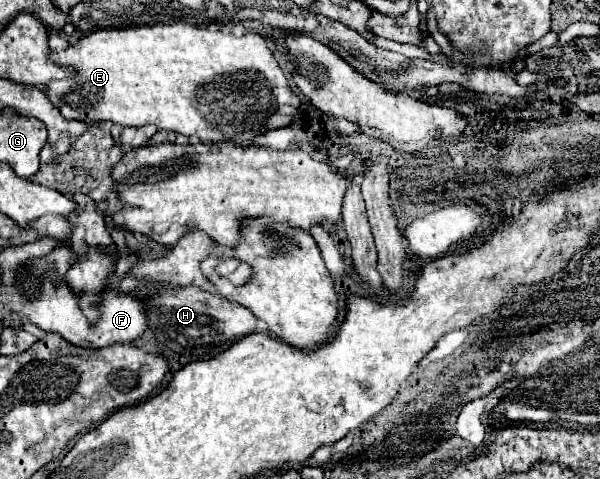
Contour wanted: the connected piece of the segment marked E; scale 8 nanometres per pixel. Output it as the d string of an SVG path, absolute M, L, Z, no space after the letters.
M171 23L171 25L141 25L141 27L125 27L125 29L99 29L93 31L85 37L81 37L75 45L71 43L67 49L51 49L51 59L55 63L61 65L71 65L77 75L73 79L61 79L61 81L51 81L45 85L45 95L49 95L51 103L61 111L61 115L65 115L67 119L81 119L81 121L111 121L123 127L141 127L147 123L157 125L157 129L165 129L165 131L173 131L173 133L181 133L187 137L199 137L201 141L211 141L211 143L233 143L233 145L243 145L243 143L251 143L259 133L271 131L271 129L281 129L285 125L291 123L293 115L299 111L299 97L291 91L285 73L281 71L281 67L277 65L277 61L273 59L271 49L267 47L265 39L259 37L255 31L247 31L241 37L235 37L233 33L223 33L223 31L209 31L209 29L199 29L193 27L189 23Z

